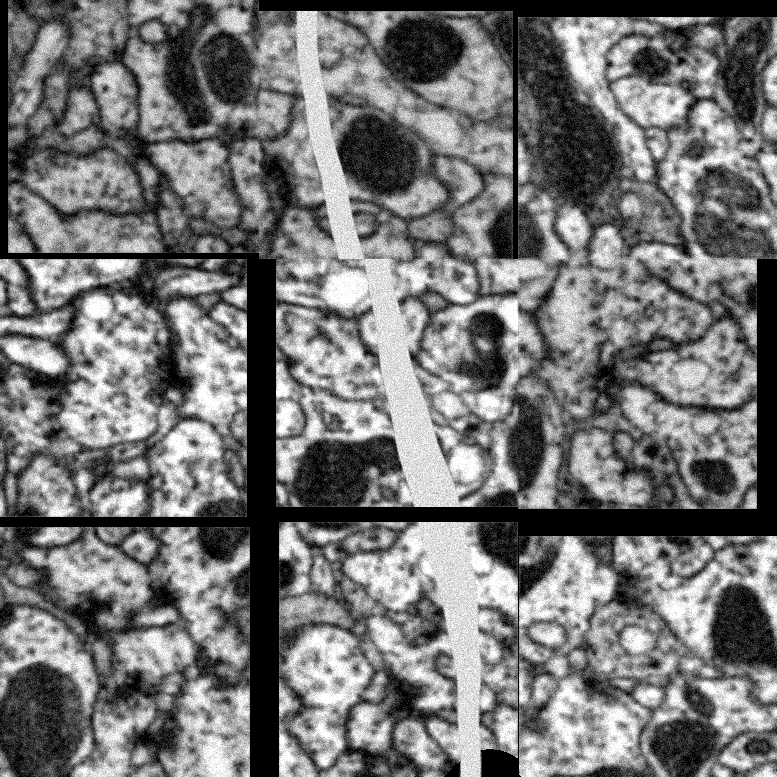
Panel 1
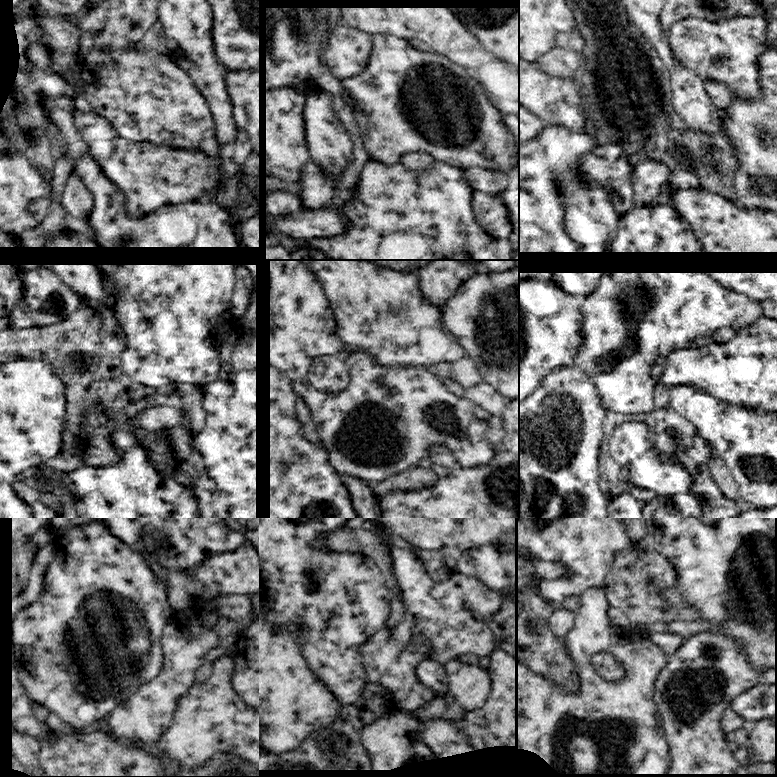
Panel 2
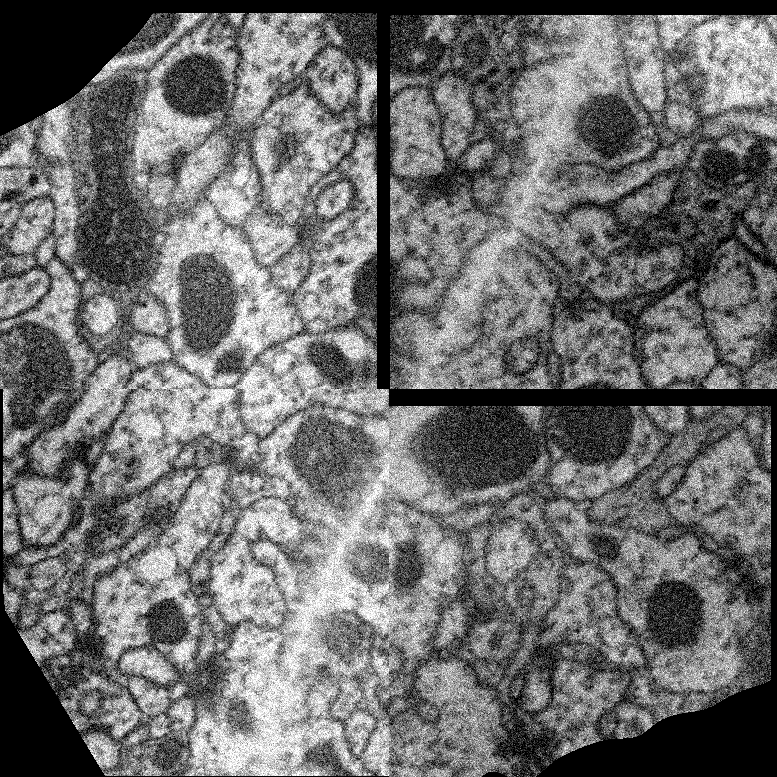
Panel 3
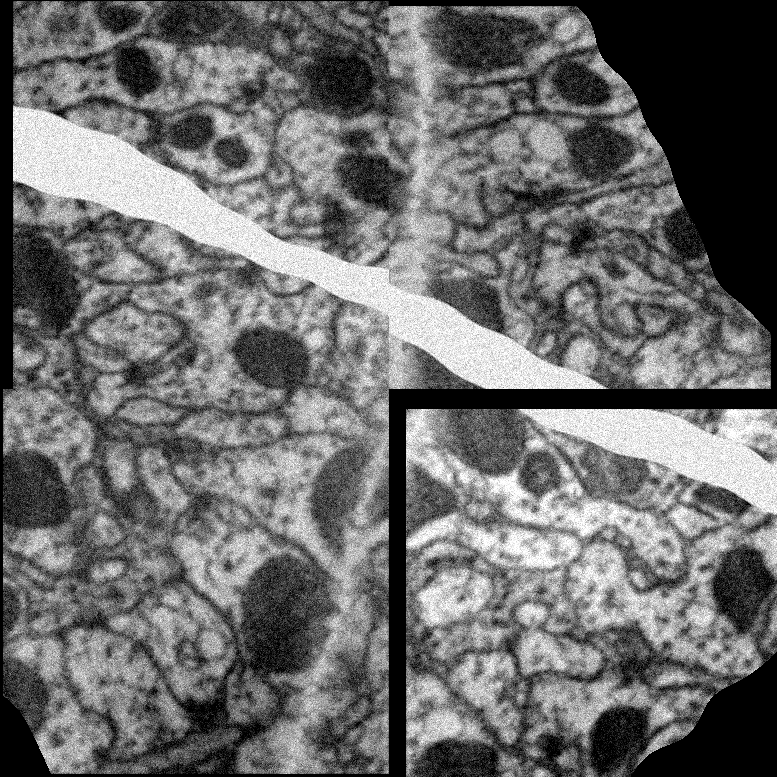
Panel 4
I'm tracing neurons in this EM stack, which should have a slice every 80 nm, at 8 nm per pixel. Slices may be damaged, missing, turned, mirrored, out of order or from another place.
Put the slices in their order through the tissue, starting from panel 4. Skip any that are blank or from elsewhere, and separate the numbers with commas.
4, 3, 1, 2

